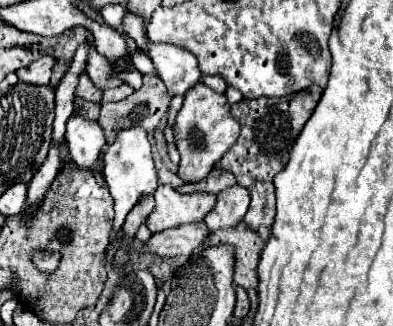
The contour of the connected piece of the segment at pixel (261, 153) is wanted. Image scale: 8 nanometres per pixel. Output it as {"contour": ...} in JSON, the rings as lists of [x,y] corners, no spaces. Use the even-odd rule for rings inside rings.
{"contour":[[[311,88],[285,96],[285,98],[259,98],[259,100],[241,100],[231,106],[231,114],[241,122],[241,134],[235,146],[219,160],[217,168],[231,170],[241,186],[251,194],[251,206],[245,214],[245,222],[251,228],[271,226],[275,218],[275,186],[273,178],[281,172],[289,160],[289,150],[303,130],[305,122],[313,114],[321,98],[321,88]]]}

